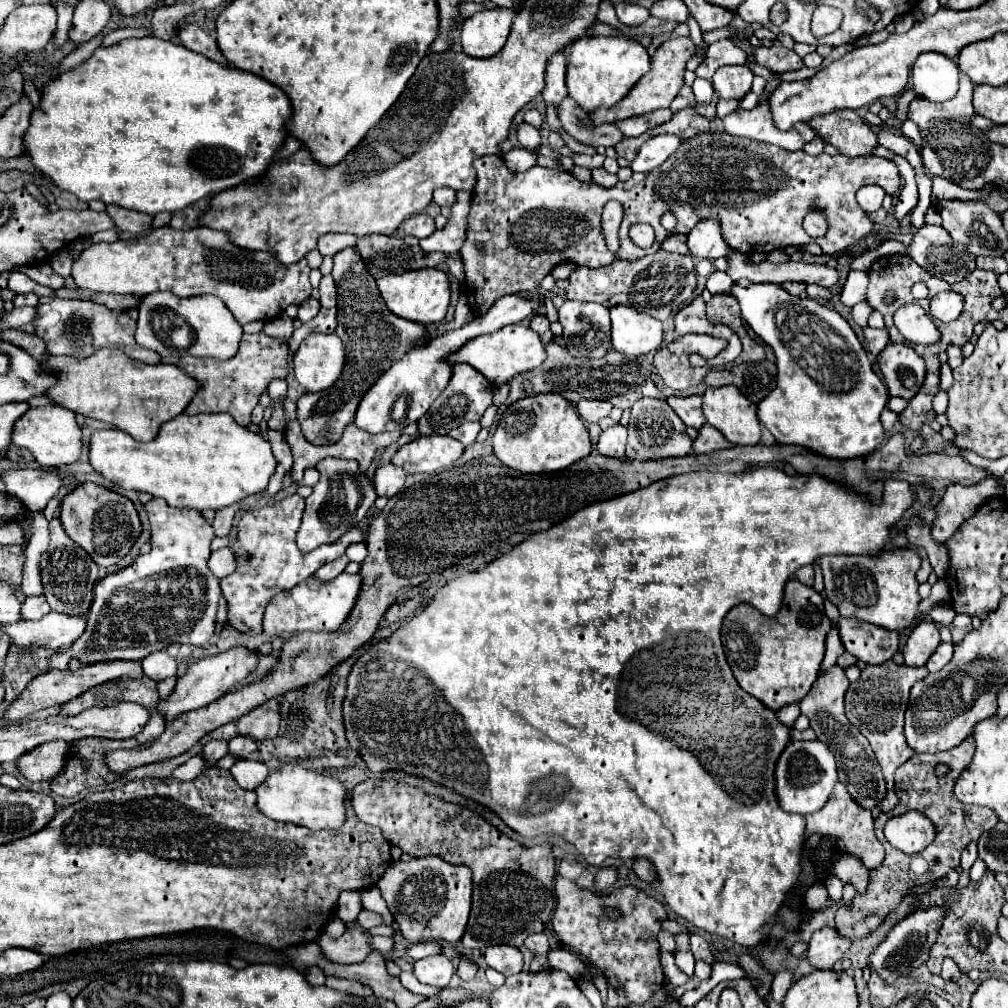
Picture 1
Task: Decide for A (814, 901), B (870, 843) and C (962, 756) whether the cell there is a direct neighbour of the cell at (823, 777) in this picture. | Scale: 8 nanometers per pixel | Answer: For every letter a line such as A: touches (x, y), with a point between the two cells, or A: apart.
A: apart
B: touches (825, 803)
C: apart

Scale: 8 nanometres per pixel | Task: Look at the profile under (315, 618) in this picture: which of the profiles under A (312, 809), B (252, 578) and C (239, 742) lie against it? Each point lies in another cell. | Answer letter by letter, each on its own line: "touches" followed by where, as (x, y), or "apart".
A: apart
B: touches (279, 593)
C: apart

